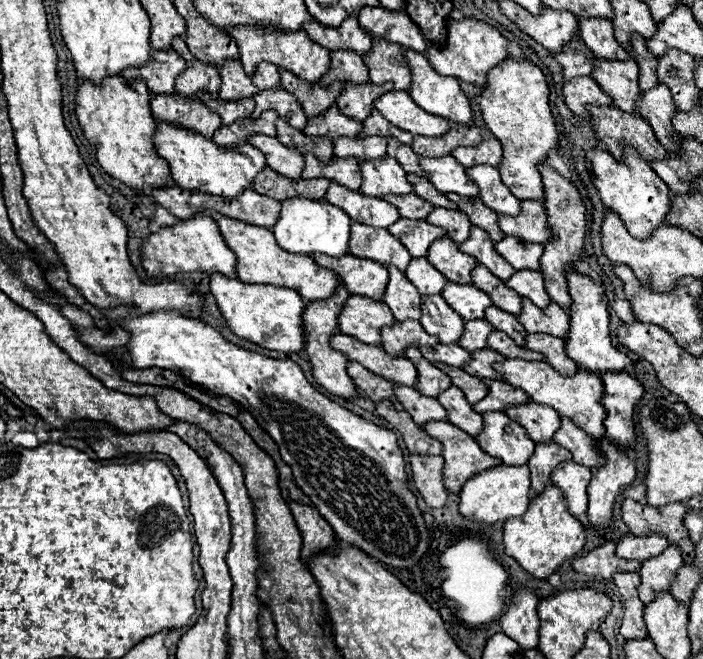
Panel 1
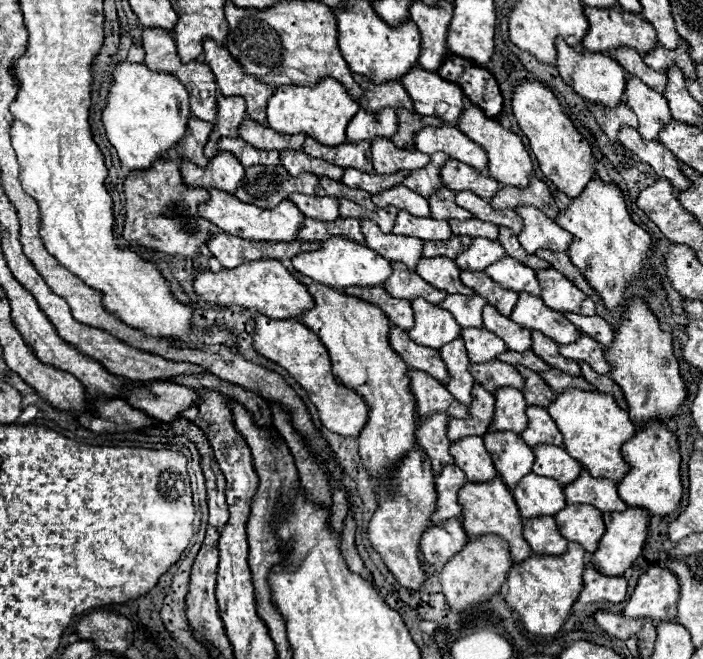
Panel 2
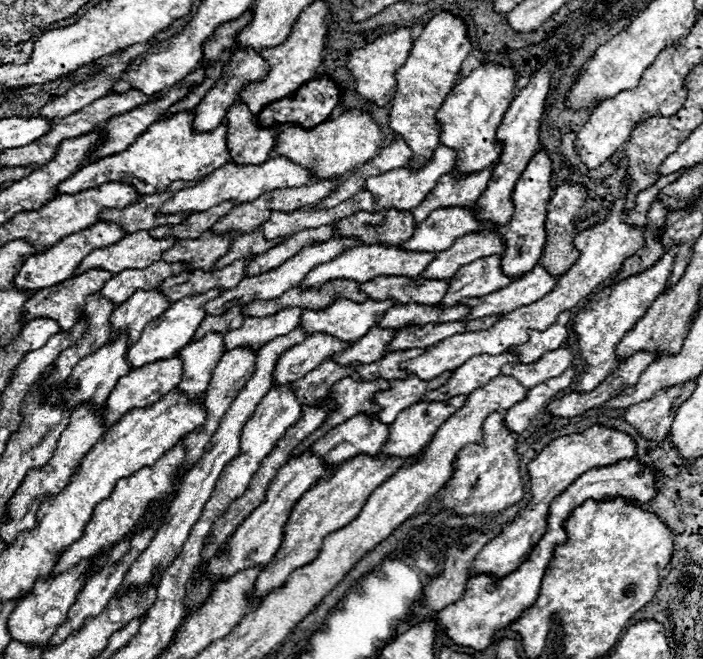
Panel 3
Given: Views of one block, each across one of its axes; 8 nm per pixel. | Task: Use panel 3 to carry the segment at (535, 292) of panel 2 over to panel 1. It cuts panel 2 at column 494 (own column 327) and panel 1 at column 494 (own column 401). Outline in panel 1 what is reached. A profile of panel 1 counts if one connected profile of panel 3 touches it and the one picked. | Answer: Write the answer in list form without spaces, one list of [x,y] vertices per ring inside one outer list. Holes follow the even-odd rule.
[[[472,226],[470,240],[464,242],[464,246],[460,246],[460,250],[464,254],[474,256],[478,260],[478,264],[486,266],[500,280],[508,280],[516,272],[516,270],[512,270],[512,266],[508,266],[508,262],[504,262],[504,258],[500,258],[500,254],[496,254],[492,242],[488,242],[488,234],[484,234],[484,230],[476,230],[474,226]]]

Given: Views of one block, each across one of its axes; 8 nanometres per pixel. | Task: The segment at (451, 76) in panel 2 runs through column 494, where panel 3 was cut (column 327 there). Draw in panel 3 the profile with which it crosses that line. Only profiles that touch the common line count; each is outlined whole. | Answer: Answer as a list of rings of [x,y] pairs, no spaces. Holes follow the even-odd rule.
[[[328,78],[310,80],[302,86],[302,90],[298,90],[298,94],[290,94],[290,98],[282,98],[282,102],[266,106],[266,110],[258,114],[258,124],[298,124],[302,128],[312,128],[330,116],[338,100],[340,90],[334,82]]]

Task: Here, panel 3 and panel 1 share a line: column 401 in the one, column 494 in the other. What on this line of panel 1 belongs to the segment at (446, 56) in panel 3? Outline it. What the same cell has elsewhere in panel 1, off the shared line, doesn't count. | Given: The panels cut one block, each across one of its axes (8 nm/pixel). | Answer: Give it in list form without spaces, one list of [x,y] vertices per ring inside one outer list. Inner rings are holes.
[[[508,58],[500,66],[492,68],[488,72],[488,84],[482,88],[482,94],[476,98],[482,110],[482,118],[488,126],[488,130],[502,142],[504,148],[504,158],[502,164],[498,166],[502,182],[510,188],[510,192],[520,198],[520,200],[536,200],[544,202],[544,184],[542,184],[542,174],[538,172],[538,164],[544,164],[550,150],[558,150],[560,146],[560,134],[556,130],[556,122],[552,118],[550,106],[548,106],[548,84],[540,68],[536,68],[528,60],[514,60]]]

